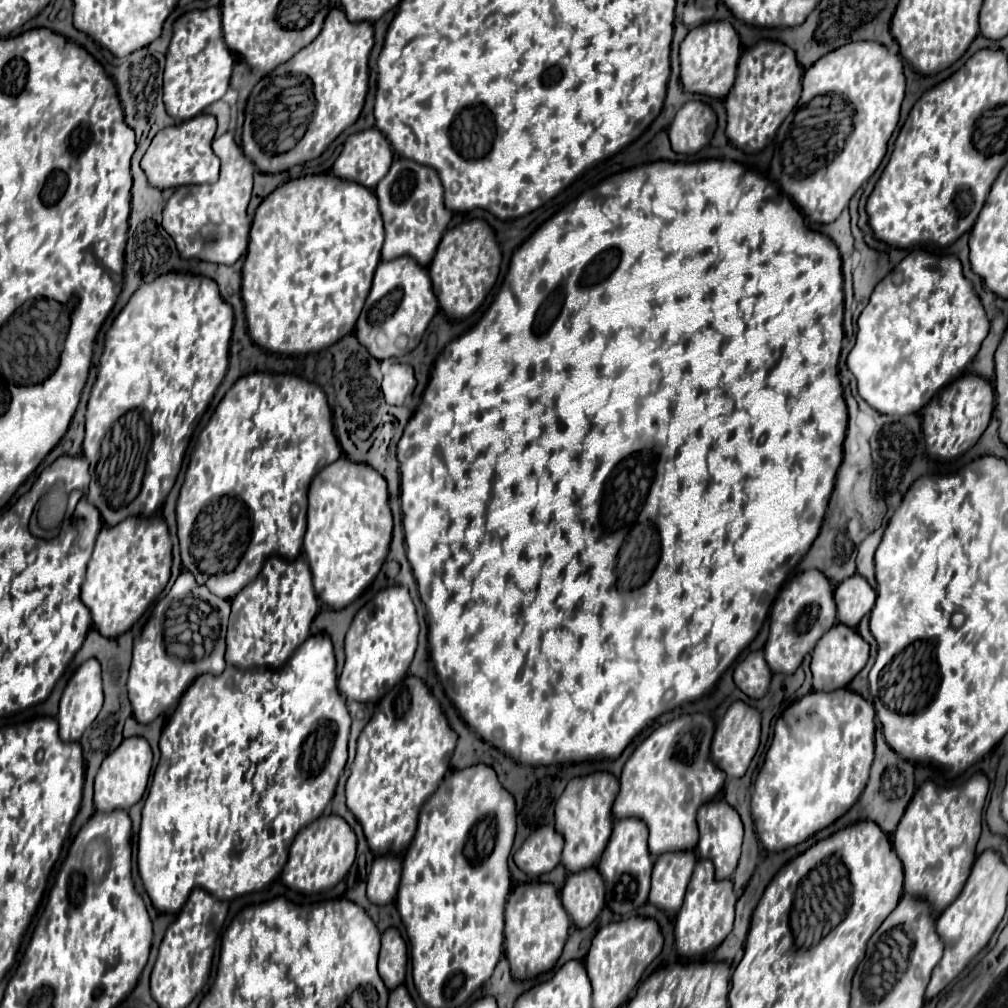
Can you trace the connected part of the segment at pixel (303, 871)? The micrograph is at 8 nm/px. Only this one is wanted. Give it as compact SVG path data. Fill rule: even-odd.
M335 814L321 816L319 820L311 822L295 836L289 848L289 860L283 868L281 880L287 888L305 892L305 894L329 890L335 884L339 884L349 872L355 860L355 846L357 846L355 832L349 828L349 824L341 816L335 816Z

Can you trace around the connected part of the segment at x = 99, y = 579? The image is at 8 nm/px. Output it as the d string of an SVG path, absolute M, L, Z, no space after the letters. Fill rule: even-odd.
M129 516L97 536L93 556L81 586L81 600L91 610L93 626L105 638L125 634L163 592L171 576L171 538L163 518Z

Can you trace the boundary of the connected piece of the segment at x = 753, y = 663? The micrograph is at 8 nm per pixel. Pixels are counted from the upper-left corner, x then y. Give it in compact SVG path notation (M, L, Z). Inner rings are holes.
M763 650L751 652L743 662L739 662L735 666L733 680L735 680L737 688L743 694L747 694L749 698L753 698L753 700L763 698L767 694L769 682L771 682L771 670L765 664Z

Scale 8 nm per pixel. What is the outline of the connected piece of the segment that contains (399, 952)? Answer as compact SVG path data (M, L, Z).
M389 928L381 938L381 954L379 954L379 974L389 990L397 988L405 982L407 974L407 944L401 938L397 928Z

